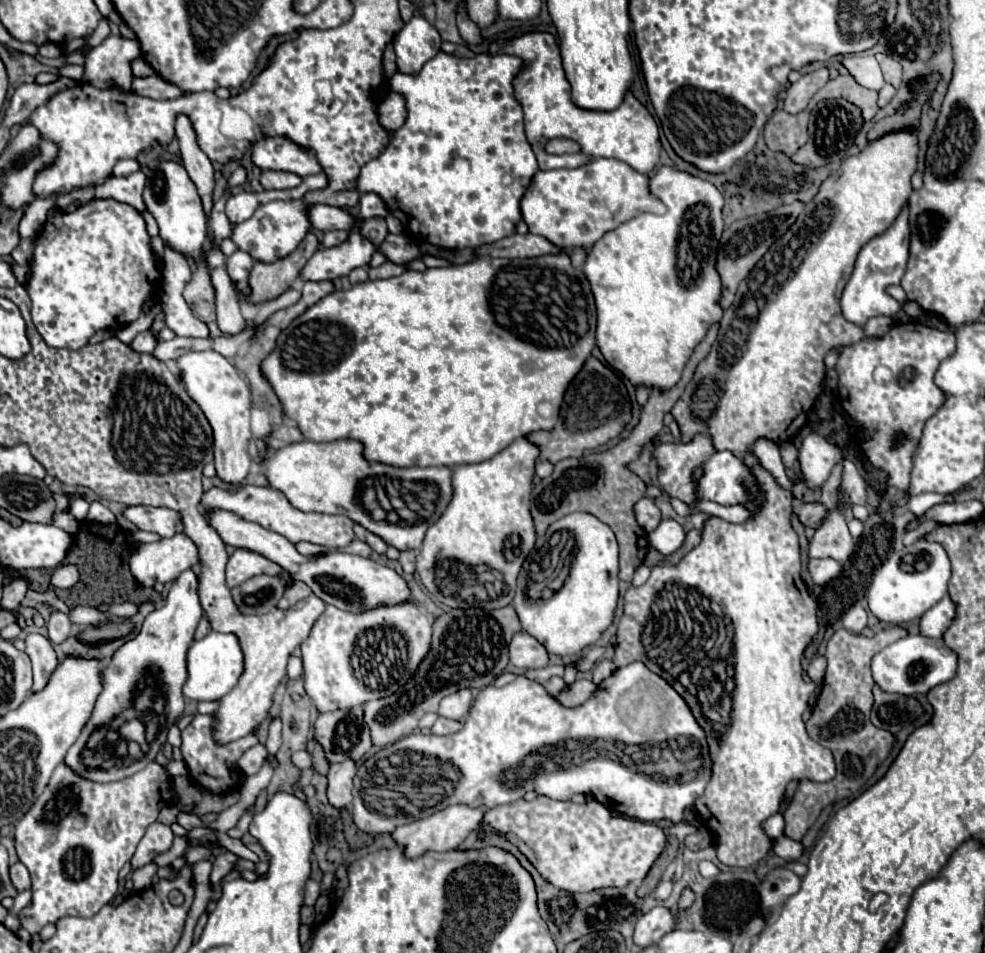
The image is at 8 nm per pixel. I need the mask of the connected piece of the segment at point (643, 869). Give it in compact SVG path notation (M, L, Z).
M537 796L533 802L515 800L485 812L481 836L487 832L499 832L515 844L549 884L565 892L639 884L665 848L665 834L657 824L611 816L597 800L587 804L557 802L547 796Z

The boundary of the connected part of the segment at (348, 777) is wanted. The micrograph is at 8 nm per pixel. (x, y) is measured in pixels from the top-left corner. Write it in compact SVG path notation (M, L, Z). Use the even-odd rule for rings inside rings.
M341 762L331 766L327 774L327 798L333 808L349 810L351 812L351 790L353 790L353 776L357 772L355 762Z

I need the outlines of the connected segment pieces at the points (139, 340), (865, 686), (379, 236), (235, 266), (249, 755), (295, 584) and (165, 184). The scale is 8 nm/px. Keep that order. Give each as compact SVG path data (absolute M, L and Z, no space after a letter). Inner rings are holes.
M141 332L141 334L137 334L135 336L135 340L129 344L135 352L139 352L139 354L143 354L143 352L151 352L153 348L155 348L155 344L157 344L157 340L153 338L153 334L151 332Z
M889 626L889 628L881 630L879 634L873 634L871 638L851 634L847 630L837 630L831 636L831 640L827 642L827 652L825 652L827 674L825 674L825 684L823 684L821 696L819 696L819 700L823 700L823 702L819 702L813 708L813 716L807 720L807 732L809 732L811 740L815 740L821 746L831 750L831 754L835 756L837 774L827 784L825 782L819 784L813 780L799 780L799 788L795 790L793 800L789 802L787 810L783 812L785 836L789 836L793 840L801 840L805 836L805 832L811 828L811 824L817 820L817 814L821 814L821 810L827 804L859 792L867 784L867 780L875 774L877 766L887 758L895 738L891 732L871 726L871 720L869 720L869 712L873 706L871 688L875 686L875 682L871 678L869 664L871 664L871 658L879 650L883 650L885 646L889 646L891 642L895 642L903 636L907 636L907 630L895 628L895 626ZM811 798L815 802L811 806L807 806L805 802Z
M385 218L365 220L365 224L361 226L361 232L363 232L363 236L369 238L375 246L379 246L379 244L385 240L385 236L389 234L389 232L387 232L387 222L385 222Z
M235 250L235 254L231 258L227 258L227 274L231 276L231 280L237 282L237 288L241 292L247 292L247 278L249 278L249 272L253 268L253 258L243 252L243 250Z
M257 744L257 746L253 746L253 748L249 748L243 756L241 756L241 760L239 760L239 770L245 774L245 776L253 776L253 774L257 774L259 770L261 770L261 766L263 766L263 762L267 760L267 748L265 748L265 744Z
M291 580L289 584L287 584L287 588L285 588L285 594L283 594L283 598L279 600L279 608L287 608L287 606L293 606L295 602L299 602L299 600L303 600L303 598L307 598L307 596L311 596L313 592L311 592L311 588L305 584L305 582L299 582L299 580Z
M173 160L159 162L159 166L147 174L147 186L143 192L143 200L147 204L147 210L153 214L153 218L159 224L159 230L161 230L159 236L163 238L165 244L169 244L171 248L175 248L187 258L203 256L201 248L203 248L205 230L207 230L203 200L183 164L173 162Z

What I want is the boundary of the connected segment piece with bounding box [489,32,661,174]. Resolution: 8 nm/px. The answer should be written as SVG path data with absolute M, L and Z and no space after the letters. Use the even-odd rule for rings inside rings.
M525 32L515 38L499 38L489 44L489 54L509 54L521 58L523 66L521 72L513 78L513 90L515 100L523 108L525 116L525 132L527 140L537 156L539 170L551 170L551 168L575 168L587 162L589 158L615 158L631 168L639 170L641 174L649 174L659 164L661 154L661 140L659 140L659 126L655 118L649 114L649 110L633 96L629 90L625 94L625 100L619 108L611 112L603 110L585 110L579 108L571 100L571 84L563 70L561 50L557 44L557 38L549 32ZM553 138L567 138L575 140L583 152L579 156L575 154L547 154L545 144Z

